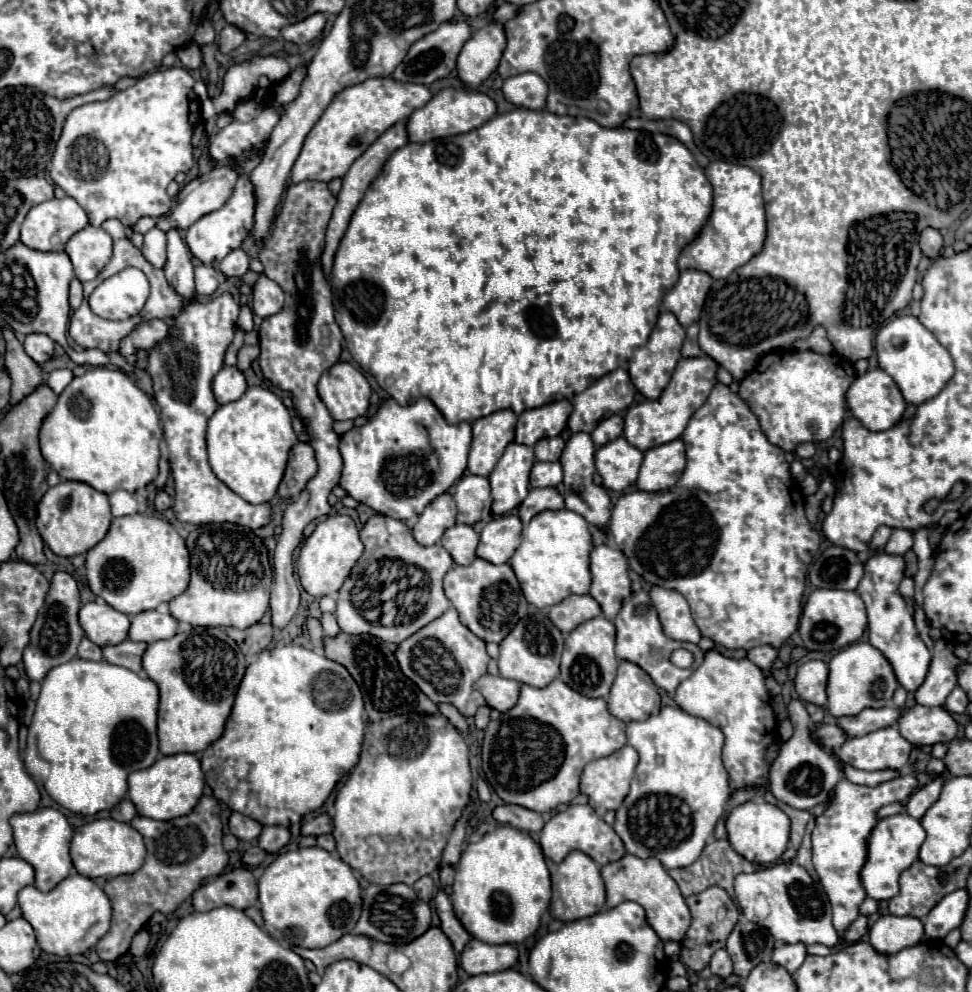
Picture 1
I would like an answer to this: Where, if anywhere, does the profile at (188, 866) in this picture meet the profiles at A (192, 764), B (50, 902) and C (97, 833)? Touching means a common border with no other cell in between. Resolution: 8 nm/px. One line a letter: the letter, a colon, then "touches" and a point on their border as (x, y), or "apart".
A: touches (171, 818)
B: touches (111, 915)
C: touches (144, 855)

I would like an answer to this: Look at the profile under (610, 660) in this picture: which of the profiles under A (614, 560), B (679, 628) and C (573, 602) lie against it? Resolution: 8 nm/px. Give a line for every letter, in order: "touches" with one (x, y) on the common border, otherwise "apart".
A: touches (607, 618)
B: apart
C: touches (583, 622)

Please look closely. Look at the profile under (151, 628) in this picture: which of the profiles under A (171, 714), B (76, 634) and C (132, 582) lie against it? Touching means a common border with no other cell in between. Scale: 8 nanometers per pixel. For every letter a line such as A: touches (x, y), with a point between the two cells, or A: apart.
A: touches (166, 638)
B: apart
C: touches (144, 610)

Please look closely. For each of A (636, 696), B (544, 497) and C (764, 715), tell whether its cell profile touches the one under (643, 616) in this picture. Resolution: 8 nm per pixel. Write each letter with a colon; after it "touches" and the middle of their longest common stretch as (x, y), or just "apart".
A: touches (643, 670)
B: apart
C: touches (690, 674)

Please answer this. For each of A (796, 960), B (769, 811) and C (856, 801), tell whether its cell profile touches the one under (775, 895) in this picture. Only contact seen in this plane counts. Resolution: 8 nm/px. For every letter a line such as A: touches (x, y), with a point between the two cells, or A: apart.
A: touches (793, 943)
B: touches (768, 864)
C: touches (830, 905)

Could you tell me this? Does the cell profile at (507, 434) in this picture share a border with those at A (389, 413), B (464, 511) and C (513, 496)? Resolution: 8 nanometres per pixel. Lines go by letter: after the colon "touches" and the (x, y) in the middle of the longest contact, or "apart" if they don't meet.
A: touches (470, 446)
B: touches (477, 474)
C: touches (499, 457)

